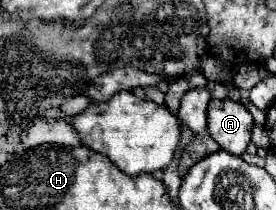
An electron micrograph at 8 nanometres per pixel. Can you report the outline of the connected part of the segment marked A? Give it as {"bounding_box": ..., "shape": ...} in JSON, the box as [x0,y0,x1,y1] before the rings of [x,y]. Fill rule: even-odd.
{"bounding_box":[208,98,252,156],"shape":[[[212,98],[208,106],[208,132],[230,154],[240,156],[252,140],[252,114],[230,98]]]}

